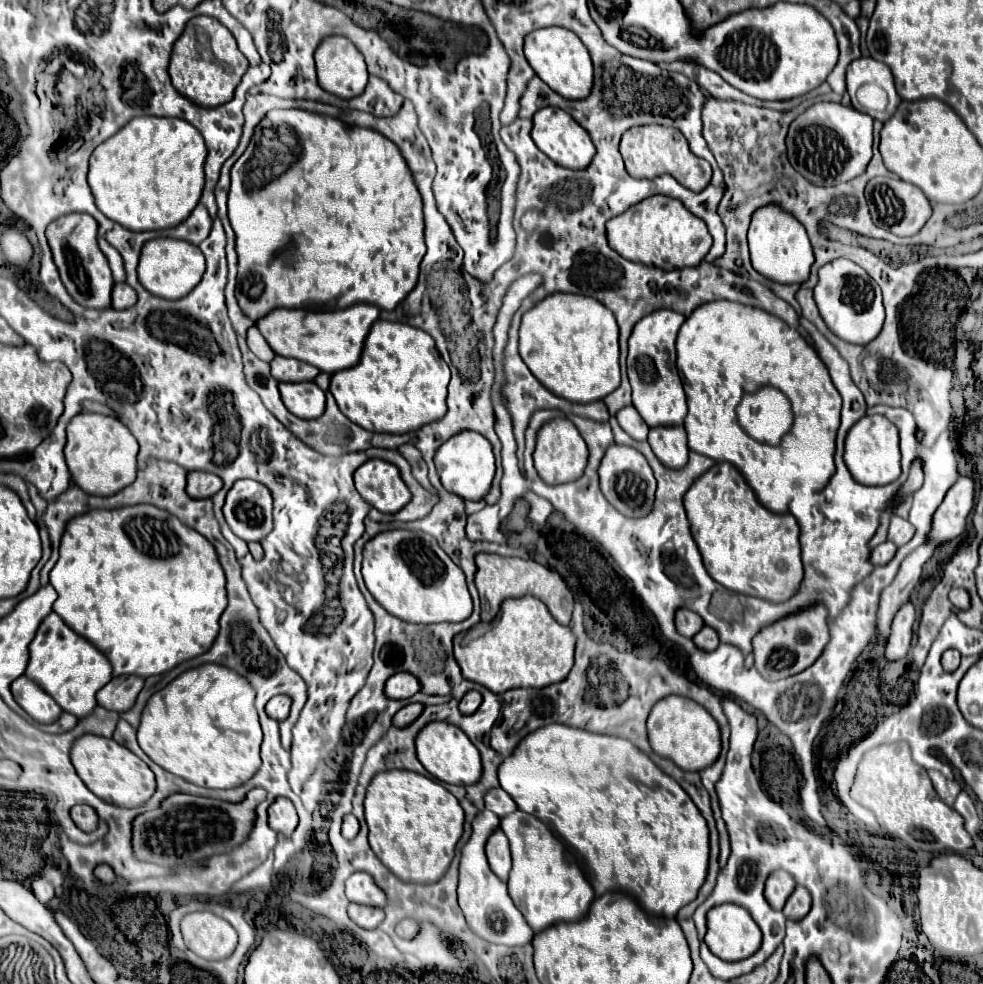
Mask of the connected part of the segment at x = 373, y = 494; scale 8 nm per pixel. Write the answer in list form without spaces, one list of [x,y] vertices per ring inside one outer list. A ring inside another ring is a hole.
[[[369,459],[355,471],[355,487],[361,497],[381,513],[397,513],[411,501],[411,491],[393,463]]]

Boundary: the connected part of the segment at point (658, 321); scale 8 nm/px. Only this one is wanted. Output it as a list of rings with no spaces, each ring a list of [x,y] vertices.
[[[653,311],[653,315],[645,315],[645,319],[633,327],[629,337],[627,371],[633,389],[633,407],[651,429],[683,425],[687,415],[683,383],[675,367],[675,339],[683,321],[685,317],[677,315],[677,311]]]

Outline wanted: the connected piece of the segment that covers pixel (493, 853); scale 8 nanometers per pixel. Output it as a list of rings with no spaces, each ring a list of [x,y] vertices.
[[[497,829],[489,837],[487,859],[489,859],[489,867],[493,869],[493,873],[501,881],[507,881],[507,875],[511,871],[511,853],[509,853],[509,841],[501,829]]]

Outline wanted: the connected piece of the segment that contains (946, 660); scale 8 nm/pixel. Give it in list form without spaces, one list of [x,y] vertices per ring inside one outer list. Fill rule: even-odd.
[[[949,649],[941,657],[941,663],[943,663],[945,671],[955,671],[959,667],[959,661],[961,661],[961,653],[957,649]]]

